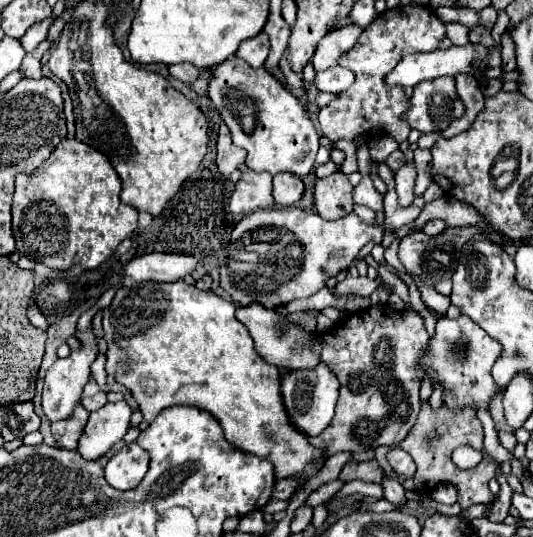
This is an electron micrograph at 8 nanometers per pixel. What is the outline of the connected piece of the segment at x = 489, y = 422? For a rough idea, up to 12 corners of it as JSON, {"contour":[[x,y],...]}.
{"contour":[[478,408],[484,424],[484,452],[498,464],[514,456],[500,444],[488,410]]}

